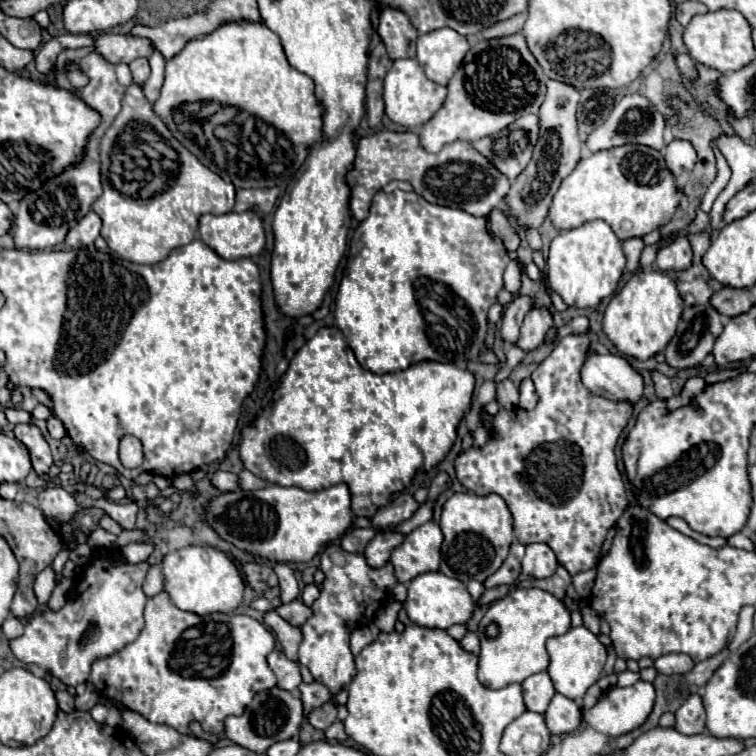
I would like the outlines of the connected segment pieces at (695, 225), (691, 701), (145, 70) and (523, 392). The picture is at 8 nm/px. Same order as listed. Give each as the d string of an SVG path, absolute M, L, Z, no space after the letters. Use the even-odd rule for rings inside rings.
M698 210L696 218L694 218L694 220L690 222L690 226L688 226L688 232L702 232L702 230L708 228L708 226L710 226L710 214Z
M690 694L688 700L676 710L676 730L682 734L702 734L706 730L704 722L706 714L702 698L700 694Z
M148 58L132 60L128 66L130 66L130 70L132 70L132 76L134 76L134 82L136 82L136 84L142 84L142 82L146 82L146 80L148 80L148 76L150 76Z
M526 378L526 380L522 380L522 384L520 384L520 408L532 410L536 404L538 404L538 396L536 396L534 384L532 384L530 378Z

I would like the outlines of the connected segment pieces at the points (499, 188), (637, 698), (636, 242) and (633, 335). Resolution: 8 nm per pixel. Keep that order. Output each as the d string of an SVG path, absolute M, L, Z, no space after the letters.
M380 130L360 138L354 170L350 170L346 178L352 190L350 210L356 220L368 216L372 196L392 180L406 180L424 200L438 206L460 208L472 216L488 216L492 208L502 204L510 190L510 180L498 172L486 156L474 150L470 142L456 140L446 144L438 154L430 154L420 146L416 132Z
M638 680L634 686L628 688L620 688L614 686L612 690L608 690L592 708L584 710L584 720L588 726L592 726L596 732L602 732L606 736L622 736L626 732L632 732L634 728L642 726L644 720L648 718L648 714L652 712L654 706L654 686L650 682Z
M642 238L624 240L624 242L622 242L622 248L624 248L624 254L626 254L626 258L628 258L626 270L630 270L630 272L638 270L638 260L640 260L640 254L642 254L642 248L644 248Z
M642 270L636 272L610 300L604 312L602 326L608 340L618 348L618 352L638 360L648 360L662 352L672 340L682 308L684 302L676 290L676 284L664 272Z

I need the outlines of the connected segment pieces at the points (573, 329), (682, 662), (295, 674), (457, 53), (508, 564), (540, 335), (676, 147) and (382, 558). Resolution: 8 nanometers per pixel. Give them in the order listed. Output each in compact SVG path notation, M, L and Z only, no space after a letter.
M578 316L572 319L568 324L558 329L561 337L569 334L583 334L589 329L589 320L585 316Z
M666 654L654 660L654 668L660 674L686 674L694 668L694 662L686 654Z
M278 650L270 652L268 654L268 664L274 670L274 674L278 676L278 688L282 688L282 690L294 690L302 682L298 664L288 660L284 656L284 652L278 652Z
M440 28L418 36L416 58L432 82L446 86L458 70L458 64L462 64L468 48L462 34L452 28Z
M514 542L510 546L510 554L504 560L504 564L490 578L486 578L484 586L486 588L494 588L494 586L502 586L502 584L512 584L520 576L522 556L524 556L524 546L520 542Z
M532 306L528 310L524 322L522 322L520 338L518 338L516 346L520 346L526 352L538 348L544 342L544 334L548 332L550 326L552 326L552 314L550 314L550 310L548 308Z
M672 140L666 146L666 164L674 172L674 176L680 176L684 170L692 170L696 164L696 150L690 142L686 140Z
M378 532L364 550L368 564L374 568L384 566L390 560L392 550L398 548L402 544L402 540L404 540L404 534L400 534L400 532Z

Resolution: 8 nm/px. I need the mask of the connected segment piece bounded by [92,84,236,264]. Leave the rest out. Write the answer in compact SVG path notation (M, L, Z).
M132 84L122 100L122 110L108 126L100 140L100 162L102 162L102 196L92 204L92 210L102 218L102 238L108 246L124 260L136 264L158 264L174 248L186 246L196 238L198 218L202 214L226 214L234 208L236 188L224 182L218 174L208 170L200 160L188 152L154 116L152 104L142 94L140 86Z

